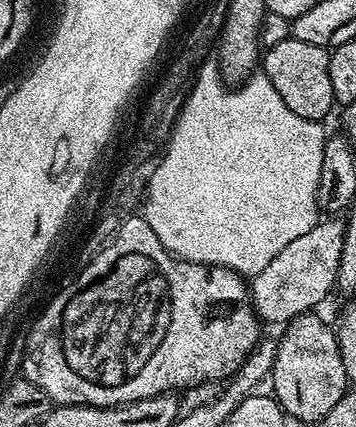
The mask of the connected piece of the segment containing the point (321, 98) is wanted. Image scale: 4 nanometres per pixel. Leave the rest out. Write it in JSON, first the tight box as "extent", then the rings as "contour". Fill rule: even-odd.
{"extent":[260,36,336,122],"contour":[[[293,36],[280,40],[280,44],[265,47],[260,58],[260,70],[264,77],[280,92],[280,100],[296,116],[304,116],[304,120],[322,122],[336,106],[332,92],[332,76],[330,75],[330,50],[316,44],[304,44],[304,40],[296,40]]]}

